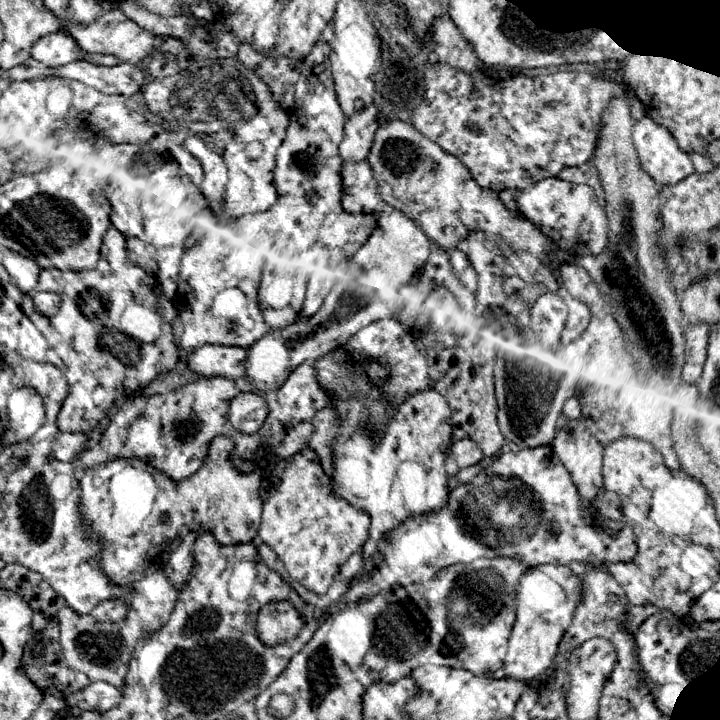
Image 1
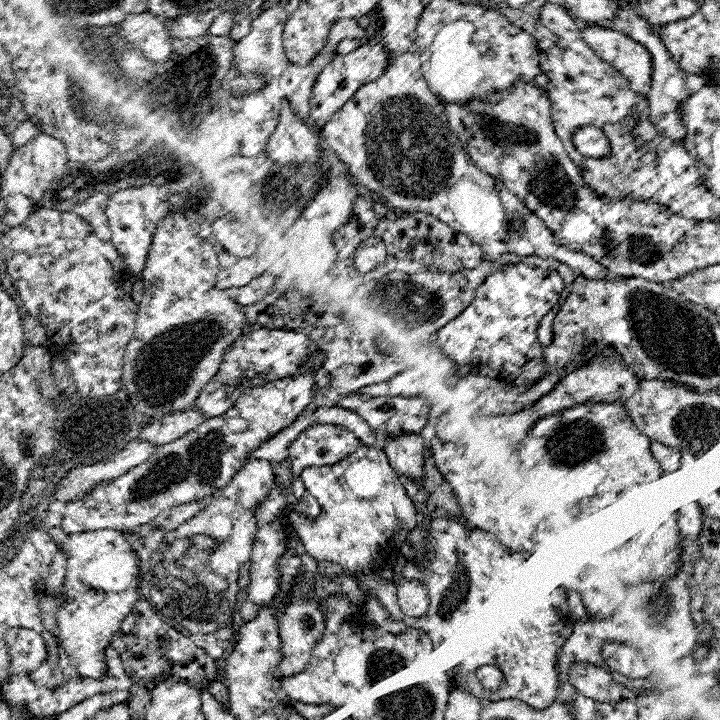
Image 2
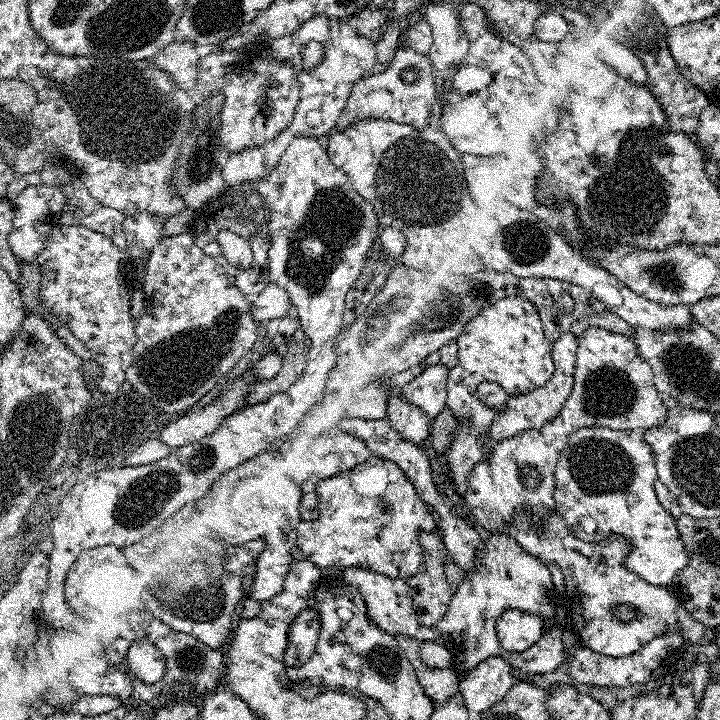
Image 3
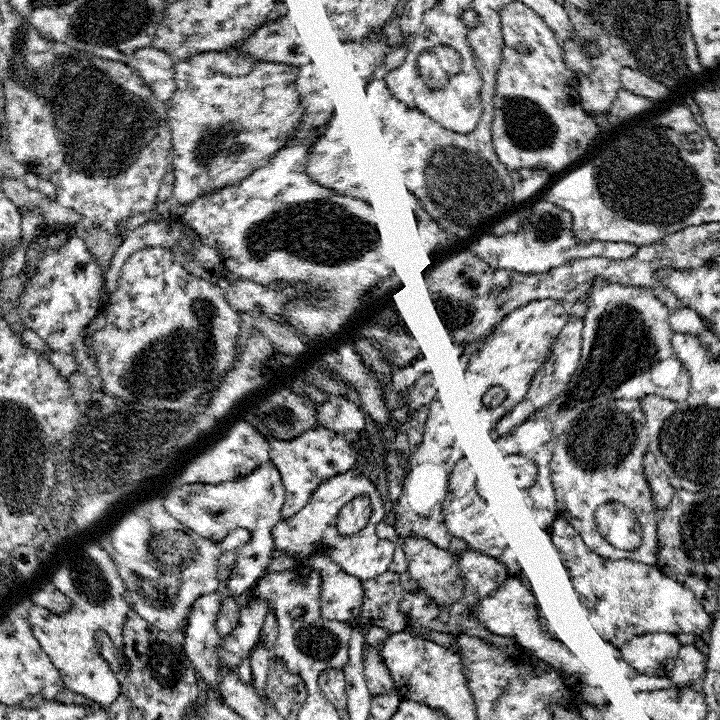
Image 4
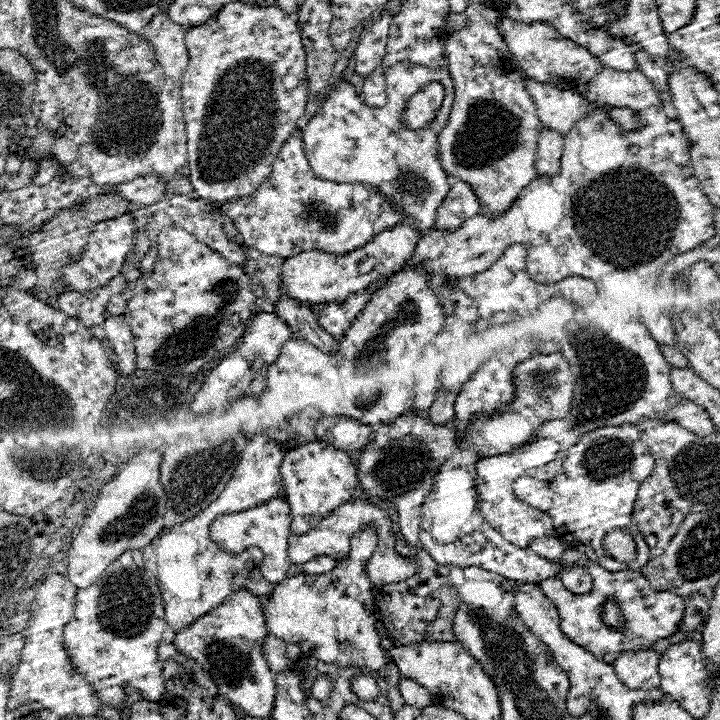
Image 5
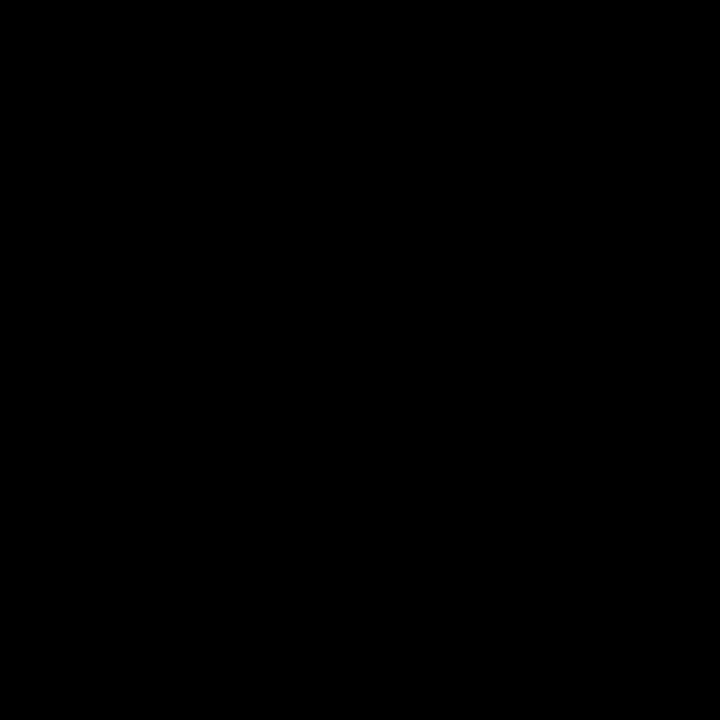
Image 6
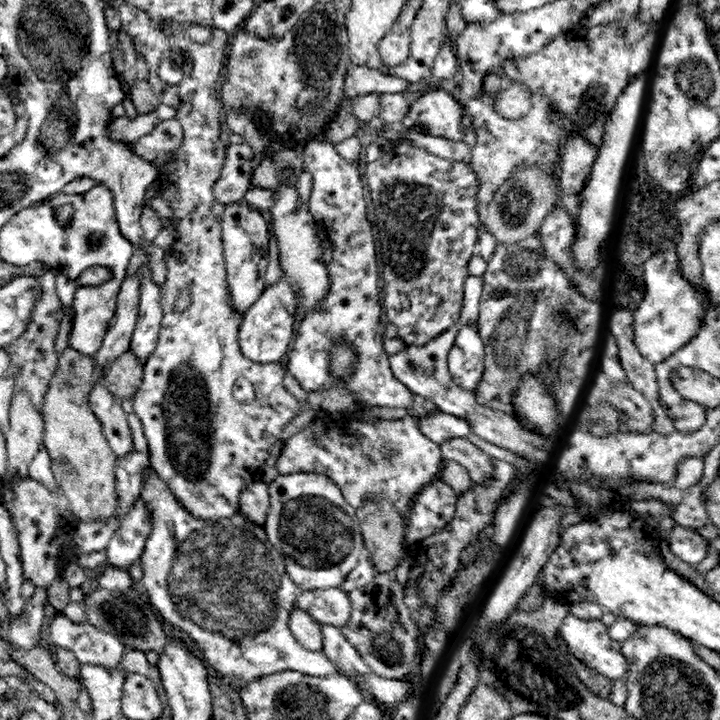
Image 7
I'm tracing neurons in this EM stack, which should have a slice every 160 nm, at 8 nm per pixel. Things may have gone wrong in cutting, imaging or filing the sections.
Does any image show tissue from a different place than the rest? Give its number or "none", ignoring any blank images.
7

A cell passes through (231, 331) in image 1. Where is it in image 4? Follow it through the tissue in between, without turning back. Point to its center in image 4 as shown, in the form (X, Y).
(312, 531)

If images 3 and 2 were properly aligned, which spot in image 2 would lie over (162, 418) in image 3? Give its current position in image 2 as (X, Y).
(162, 404)

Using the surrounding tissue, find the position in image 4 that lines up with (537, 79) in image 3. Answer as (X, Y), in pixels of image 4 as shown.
(581, 94)

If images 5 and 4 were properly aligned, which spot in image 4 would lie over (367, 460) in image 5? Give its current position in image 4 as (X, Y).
(352, 452)

